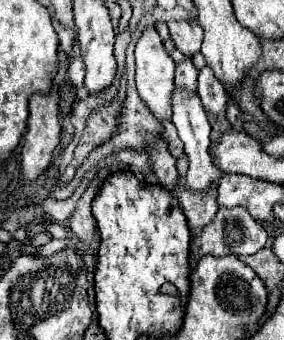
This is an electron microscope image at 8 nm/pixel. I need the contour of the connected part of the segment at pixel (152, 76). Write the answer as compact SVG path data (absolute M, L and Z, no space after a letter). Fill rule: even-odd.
M154 25L146 27L144 33L140 35L136 49L134 49L134 57L136 57L136 87L138 93L142 97L142 101L150 107L150 111L156 115L156 119L170 119L172 117L172 109L170 109L170 95L174 89L174 69L176 63L170 59L170 55L164 49L164 43L156 31Z

